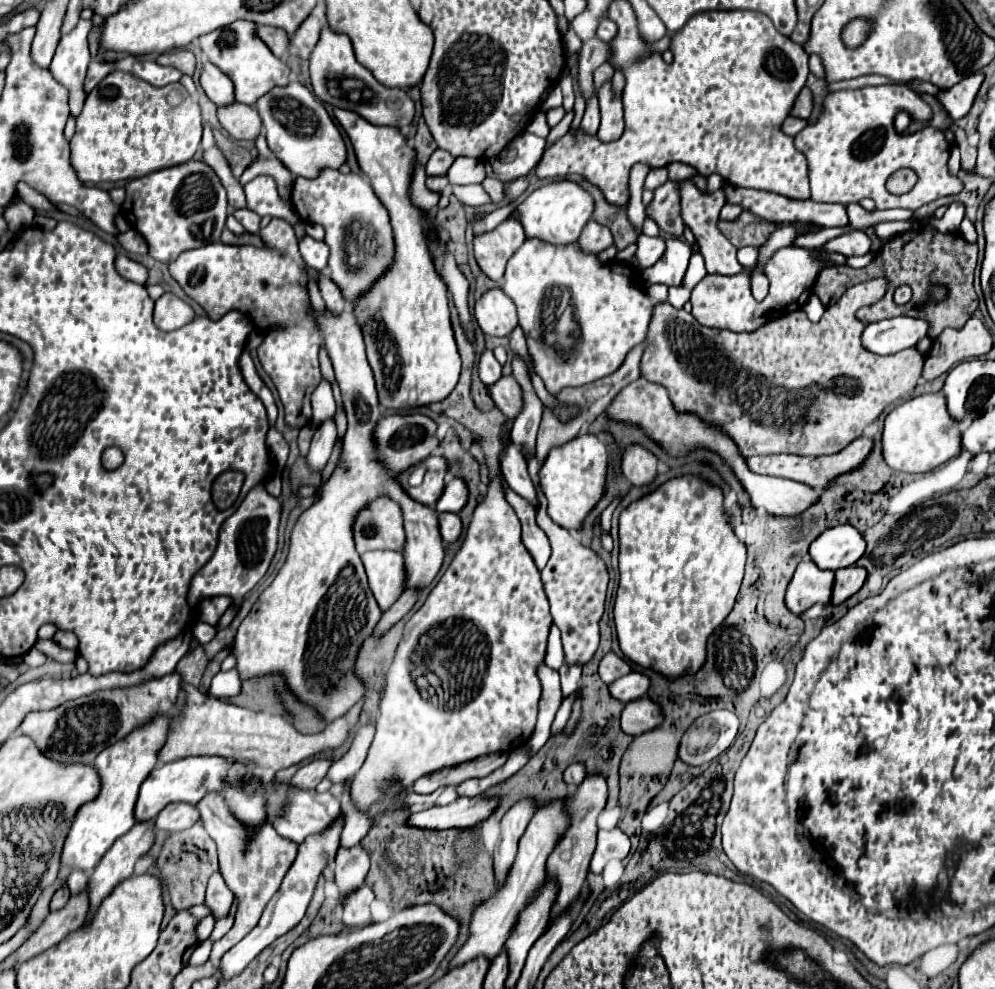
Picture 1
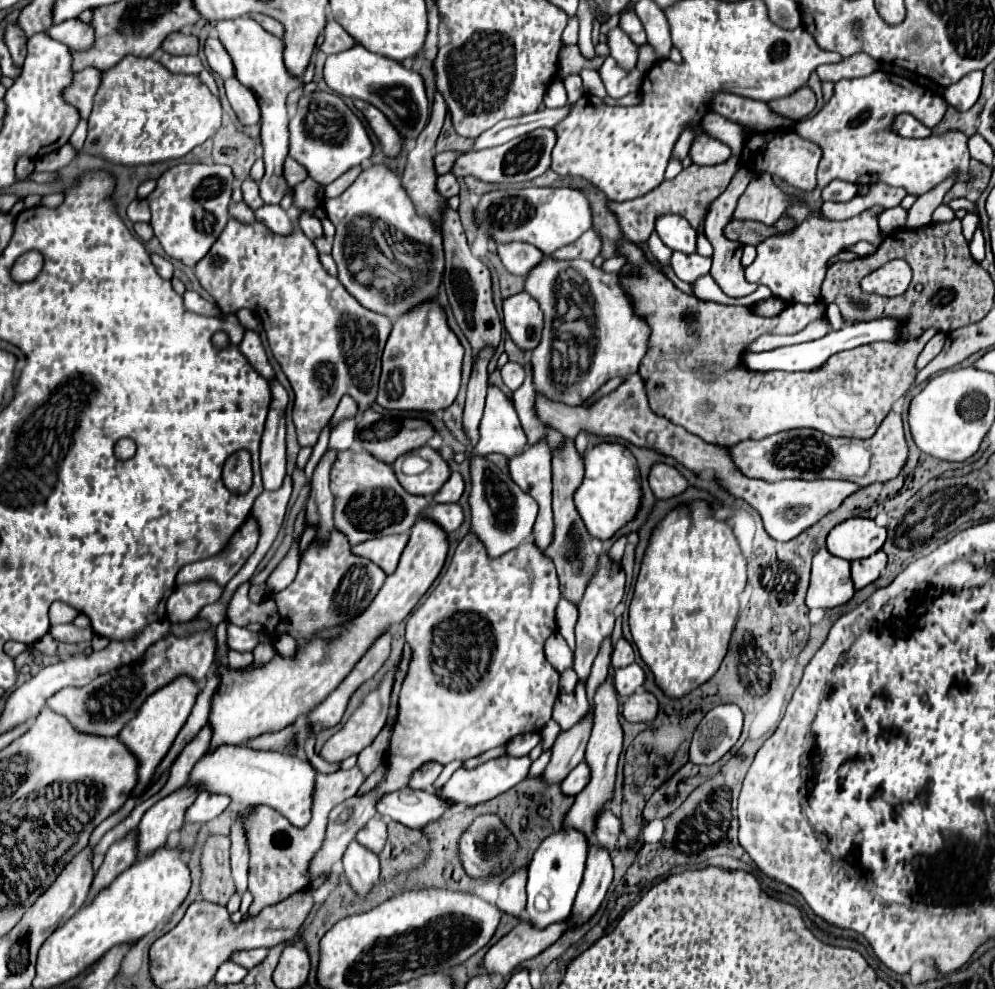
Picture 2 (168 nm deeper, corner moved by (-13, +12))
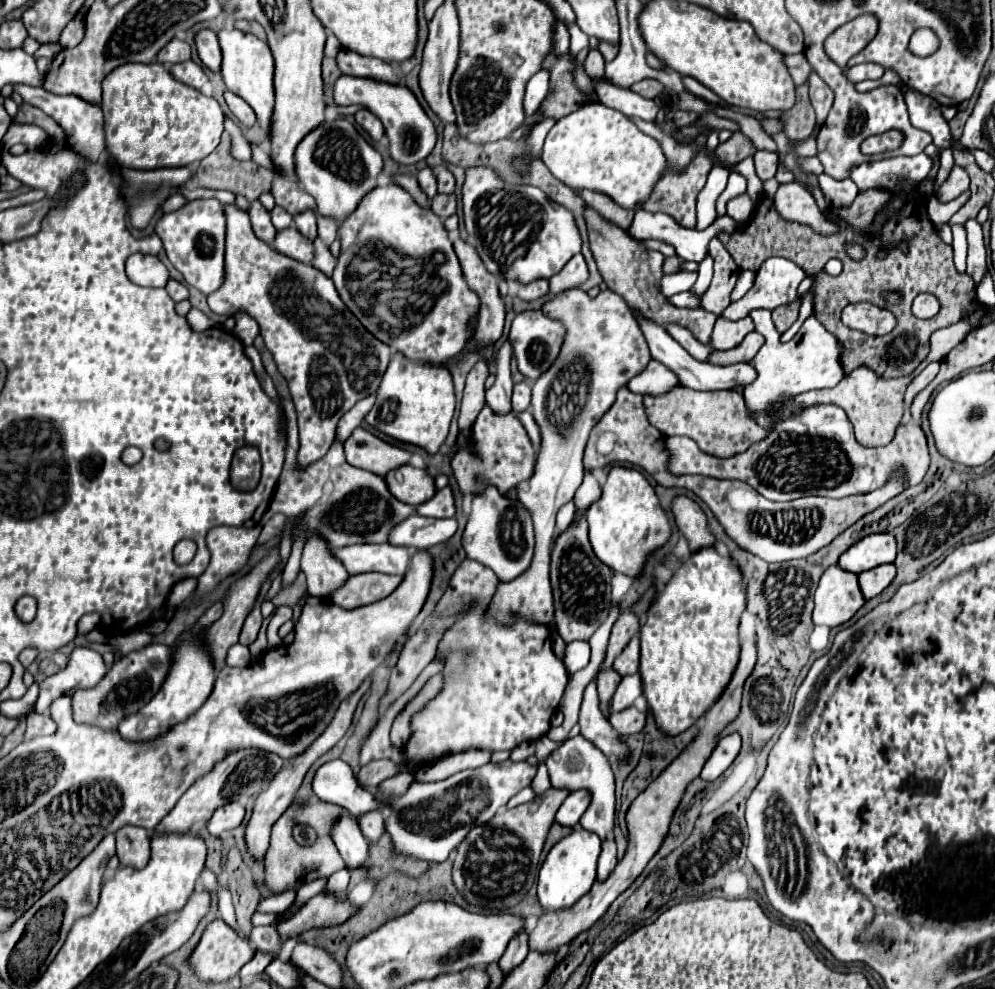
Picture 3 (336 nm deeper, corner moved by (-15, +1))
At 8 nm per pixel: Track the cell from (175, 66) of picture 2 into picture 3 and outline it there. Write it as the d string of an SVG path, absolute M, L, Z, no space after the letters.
M192 60L170 66L170 72L172 72L172 76L174 76L178 82L182 82L182 84L186 84L186 86L192 86L192 88L196 88L196 90L200 90L202 84L208 80L206 74L204 74L204 70L202 70L196 62L192 62Z

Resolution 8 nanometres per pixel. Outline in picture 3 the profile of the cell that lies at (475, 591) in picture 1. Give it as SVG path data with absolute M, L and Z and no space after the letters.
M466 558L452 574L444 596L436 604L432 612L434 618L458 618L458 622L454 622L438 642L434 660L442 662L440 676L444 680L444 686L412 716L412 734L404 746L408 760L418 758L418 762L434 762L448 754L468 750L512 750L522 742L534 742L542 738L550 730L550 718L556 712L566 690L568 672L552 652L548 626L528 622L522 616L516 616L512 624L502 624L488 614L498 584L500 580L492 570Z

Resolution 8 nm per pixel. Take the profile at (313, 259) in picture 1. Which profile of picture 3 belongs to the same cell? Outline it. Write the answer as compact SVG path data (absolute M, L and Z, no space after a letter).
M302 212L298 216L294 216L294 222L296 222L296 228L308 238L308 240L314 240L316 238L316 216L312 212Z

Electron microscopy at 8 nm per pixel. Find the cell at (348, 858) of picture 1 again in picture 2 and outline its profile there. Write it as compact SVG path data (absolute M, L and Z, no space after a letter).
M376 815L370 823L366 823L366 827L362 827L362 831L358 831L356 841L374 853L380 853L386 845L386 821Z

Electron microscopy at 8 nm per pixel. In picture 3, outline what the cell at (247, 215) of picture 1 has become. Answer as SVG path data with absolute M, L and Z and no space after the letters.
M294 226L278 230L274 244L272 244L280 254L286 254L294 260L300 260L304 264L310 264L312 256L314 256L314 246L308 238L304 238Z

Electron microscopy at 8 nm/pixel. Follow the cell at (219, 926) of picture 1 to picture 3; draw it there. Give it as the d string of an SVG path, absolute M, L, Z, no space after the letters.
M296 892L286 894L286 896L262 896L262 900L258 902L258 912L266 912L266 914L276 914L286 910L292 902L294 902Z

